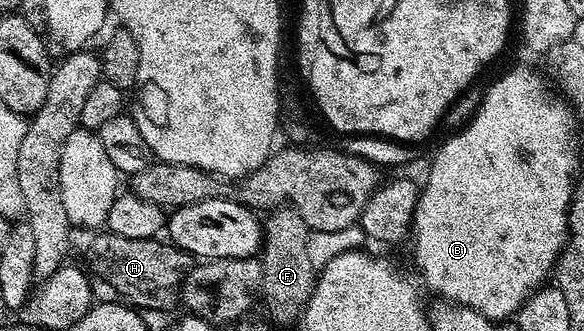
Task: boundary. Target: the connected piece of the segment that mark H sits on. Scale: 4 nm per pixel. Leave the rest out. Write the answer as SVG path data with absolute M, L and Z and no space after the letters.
M110 232L92 234L95 235L87 246L86 265L96 279L99 277L101 281L108 282L120 294L118 297L132 307L174 311L181 283L193 265L192 255L183 253L178 246L158 237L131 240L129 236L117 236Z

